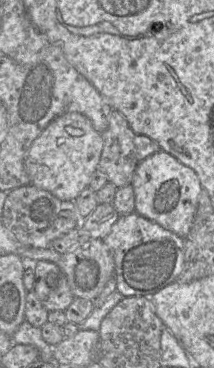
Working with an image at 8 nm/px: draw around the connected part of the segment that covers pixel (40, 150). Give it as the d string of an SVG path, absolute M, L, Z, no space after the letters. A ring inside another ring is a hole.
M69 112L57 116L31 144L24 166L30 178L30 184L46 190L62 201L74 201L88 187L91 177L98 168L103 149L101 133L97 132L91 121L83 114Z

